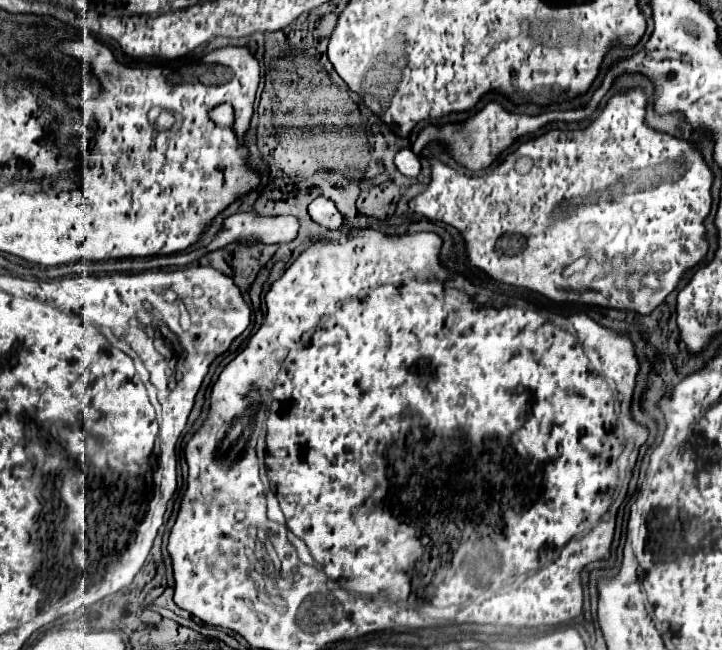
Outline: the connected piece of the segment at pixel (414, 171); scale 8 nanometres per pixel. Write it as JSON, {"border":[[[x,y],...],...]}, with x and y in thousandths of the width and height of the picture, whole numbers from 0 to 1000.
{"border":[[[566,226],[550,232],[544,248],[547,248],[547,257],[550,257],[558,269],[564,269],[564,272],[578,272],[580,263],[583,263],[580,245],[578,245],[578,238],[575,238]]]}

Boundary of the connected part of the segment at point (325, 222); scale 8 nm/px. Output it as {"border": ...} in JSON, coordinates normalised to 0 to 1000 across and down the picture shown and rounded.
{"border":[[[439,303],[436,309],[431,309],[428,331],[434,340],[439,340],[442,346],[447,346],[453,352],[470,352],[475,346],[475,334],[467,325],[464,312],[450,303]]]}

